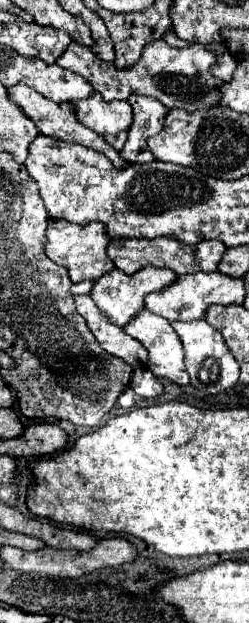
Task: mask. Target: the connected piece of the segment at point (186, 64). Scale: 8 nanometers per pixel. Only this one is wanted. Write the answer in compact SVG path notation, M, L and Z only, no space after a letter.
M163 39L151 41L145 45L145 51L139 59L139 63L131 69L115 69L113 63L101 61L91 53L89 47L71 43L69 49L57 59L57 65L85 77L91 87L101 93L105 101L113 99L127 99L131 93L157 97L167 109L183 109L187 113L193 111L205 111L211 107L217 107L221 103L221 81L211 73L211 67L215 65L217 55L209 53L203 45L187 45L187 47L171 47Z

